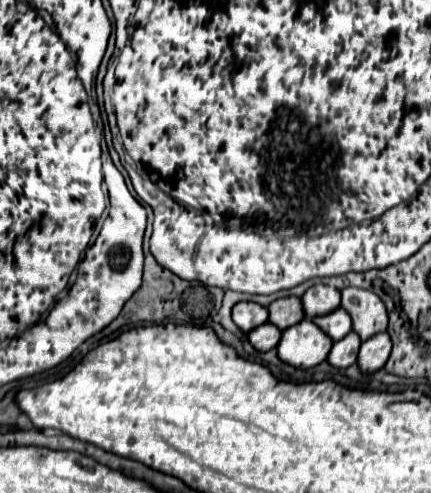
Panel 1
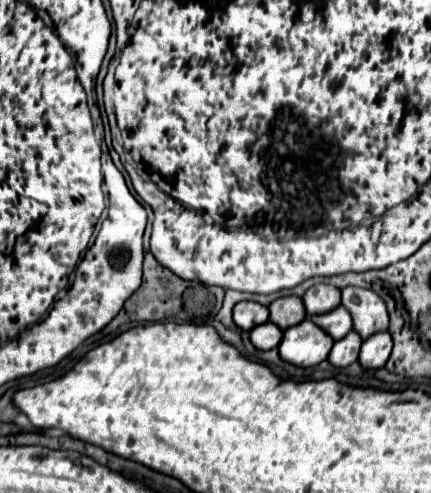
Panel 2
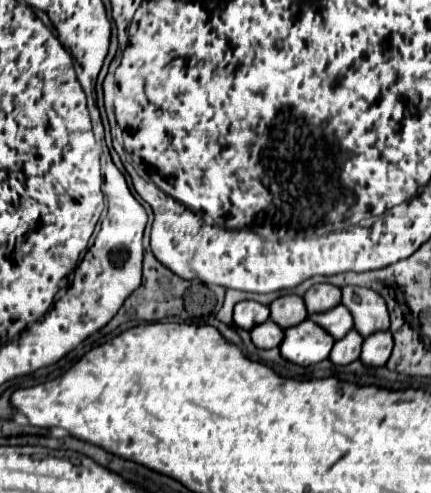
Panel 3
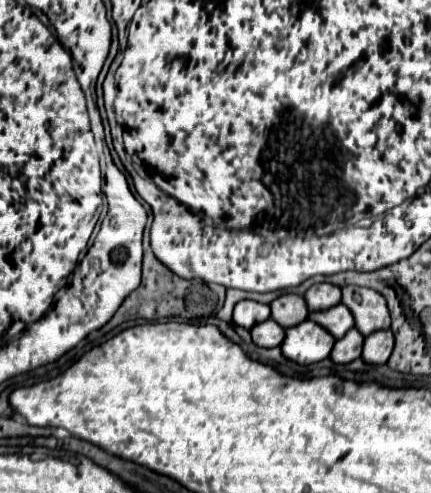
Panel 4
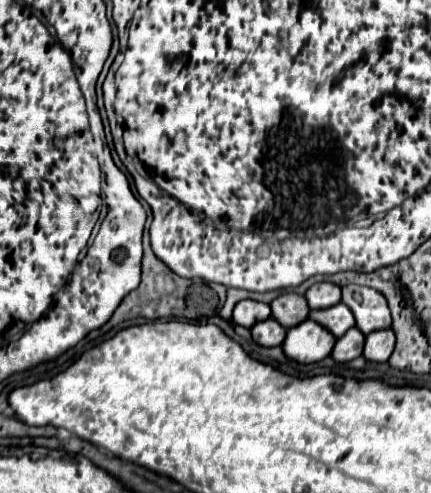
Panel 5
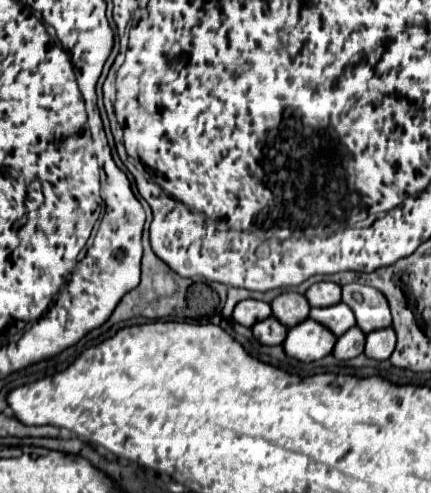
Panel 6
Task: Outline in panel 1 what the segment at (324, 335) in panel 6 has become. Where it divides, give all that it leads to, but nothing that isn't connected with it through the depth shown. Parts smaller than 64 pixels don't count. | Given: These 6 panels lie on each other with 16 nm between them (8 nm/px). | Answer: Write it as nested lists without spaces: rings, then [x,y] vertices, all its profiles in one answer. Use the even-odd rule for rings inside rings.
[[[306,318],[282,332],[282,340],[276,350],[282,362],[296,368],[312,368],[326,360],[332,344],[334,342],[312,320]]]

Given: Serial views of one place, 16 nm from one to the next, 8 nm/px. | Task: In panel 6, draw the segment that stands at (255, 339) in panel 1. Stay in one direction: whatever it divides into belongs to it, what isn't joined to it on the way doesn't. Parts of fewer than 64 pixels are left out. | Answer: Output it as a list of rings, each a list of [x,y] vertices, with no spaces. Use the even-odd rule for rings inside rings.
[[[268,316],[266,320],[262,320],[260,324],[256,322],[254,328],[252,328],[256,340],[260,340],[262,344],[268,344],[268,346],[274,346],[274,344],[282,344],[286,334],[288,334],[288,328],[284,324],[278,322],[278,318],[274,316]]]

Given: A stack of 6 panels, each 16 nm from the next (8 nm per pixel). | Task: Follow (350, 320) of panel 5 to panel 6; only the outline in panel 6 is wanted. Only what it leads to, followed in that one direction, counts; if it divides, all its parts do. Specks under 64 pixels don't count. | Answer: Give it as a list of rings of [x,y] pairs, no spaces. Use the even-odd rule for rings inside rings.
[[[338,302],[332,308],[312,308],[310,318],[330,328],[336,336],[342,336],[348,328],[356,324],[354,312],[344,302]]]

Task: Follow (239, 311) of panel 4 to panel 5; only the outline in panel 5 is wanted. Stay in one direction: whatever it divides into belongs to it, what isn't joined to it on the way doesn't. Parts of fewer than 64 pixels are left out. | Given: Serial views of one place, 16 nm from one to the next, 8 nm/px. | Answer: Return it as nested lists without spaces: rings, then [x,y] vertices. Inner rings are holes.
[[[242,300],[234,308],[234,322],[246,328],[252,328],[254,324],[270,318],[270,306],[256,300]]]

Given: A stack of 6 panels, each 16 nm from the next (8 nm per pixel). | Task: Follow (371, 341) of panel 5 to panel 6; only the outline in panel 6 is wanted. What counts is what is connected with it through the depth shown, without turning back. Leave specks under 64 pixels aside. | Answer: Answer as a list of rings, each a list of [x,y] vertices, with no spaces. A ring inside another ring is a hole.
[[[390,326],[390,328],[368,334],[364,354],[374,360],[386,360],[394,352],[394,346],[396,346],[396,332]]]

